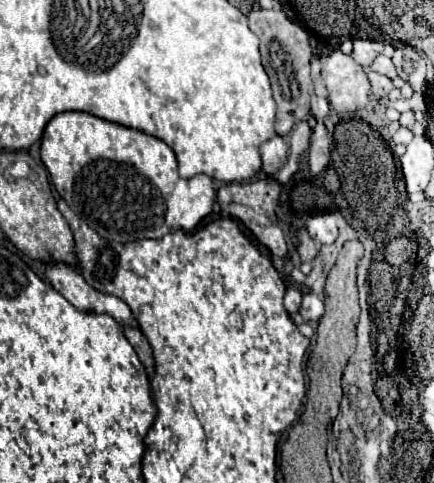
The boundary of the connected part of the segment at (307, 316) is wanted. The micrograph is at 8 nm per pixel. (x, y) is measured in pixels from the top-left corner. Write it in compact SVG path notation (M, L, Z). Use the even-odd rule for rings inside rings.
M309 292L309 294L305 294L305 296L303 296L303 302L301 302L301 308L299 308L299 314L303 316L303 320L305 320L305 322L319 320L319 318L323 316L323 312L325 312L323 300L321 300L317 294Z

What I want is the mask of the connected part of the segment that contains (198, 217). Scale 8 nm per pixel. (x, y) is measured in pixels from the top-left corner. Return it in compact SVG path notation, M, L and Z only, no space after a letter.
M63 112L47 124L41 138L41 160L47 166L59 196L67 200L79 218L83 218L107 240L131 242L143 238L161 238L177 228L191 232L213 210L213 180L205 174L183 180L177 172L175 154L163 140L101 120L87 112Z

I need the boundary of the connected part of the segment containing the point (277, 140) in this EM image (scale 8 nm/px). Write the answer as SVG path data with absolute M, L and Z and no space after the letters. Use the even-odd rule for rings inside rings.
M275 136L271 140L267 140L261 146L261 160L263 160L263 170L273 176L285 162L287 162L287 152L289 152L289 144L285 142L285 138Z

